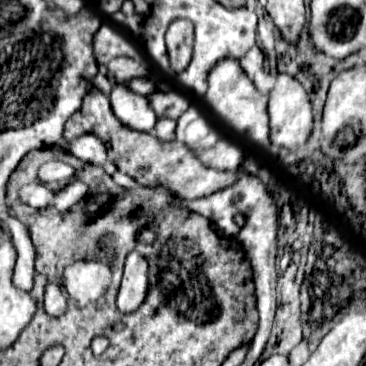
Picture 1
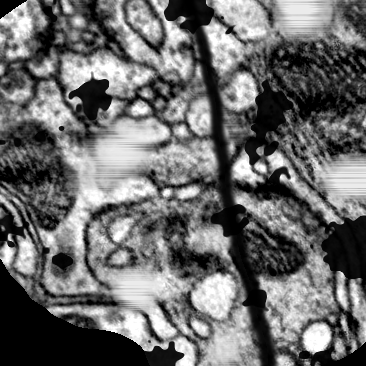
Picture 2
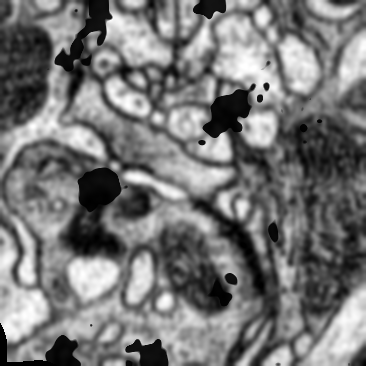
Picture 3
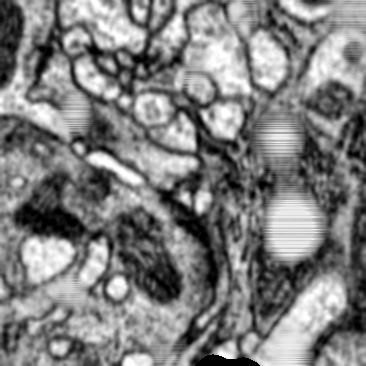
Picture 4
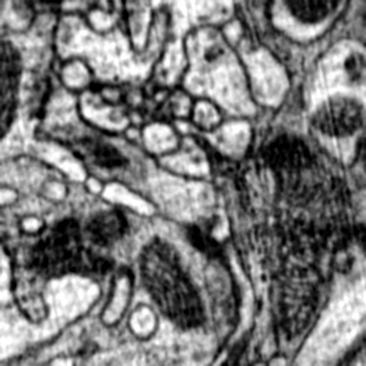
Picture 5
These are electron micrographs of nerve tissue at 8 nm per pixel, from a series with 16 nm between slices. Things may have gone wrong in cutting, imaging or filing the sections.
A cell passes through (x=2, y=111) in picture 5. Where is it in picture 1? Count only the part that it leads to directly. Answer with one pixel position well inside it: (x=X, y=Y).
(x=42, y=76)

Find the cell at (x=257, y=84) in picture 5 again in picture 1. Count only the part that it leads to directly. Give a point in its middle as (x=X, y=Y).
(x=291, y=121)

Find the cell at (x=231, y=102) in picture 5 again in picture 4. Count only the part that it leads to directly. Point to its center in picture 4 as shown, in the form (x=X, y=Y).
(x=214, y=48)

